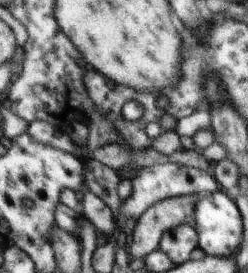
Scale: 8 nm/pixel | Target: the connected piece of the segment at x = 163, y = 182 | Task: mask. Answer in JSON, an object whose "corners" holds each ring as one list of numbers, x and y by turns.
{"corners":[[175,163,157,164,154,166,140,167,136,175,130,180,131,194,123,198,121,210,117,216,117,227,122,236,132,234,136,220,155,202,181,195,200,195,212,193,219,189,214,178,205,171,190,166,177,165]]}

